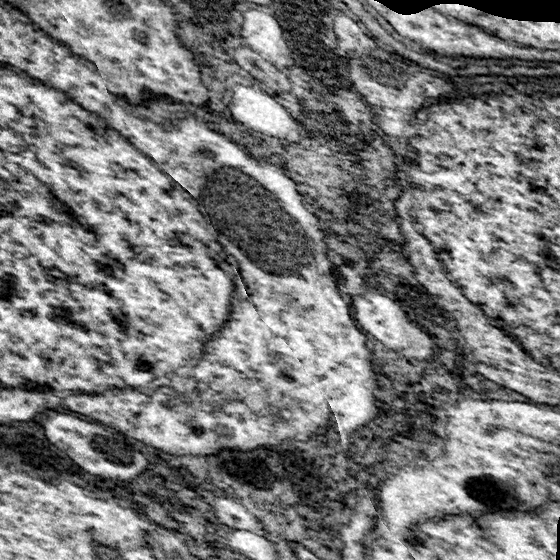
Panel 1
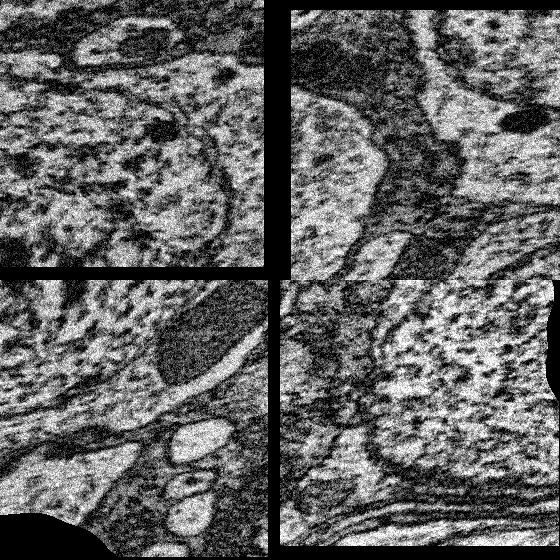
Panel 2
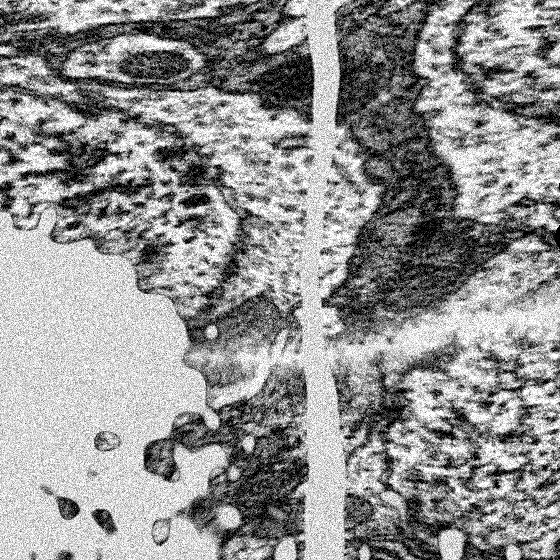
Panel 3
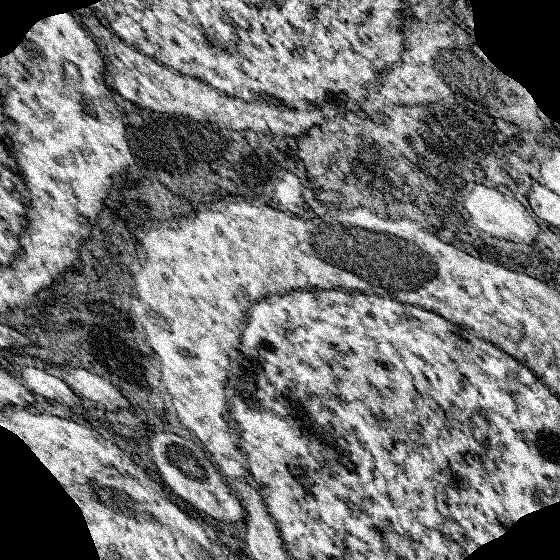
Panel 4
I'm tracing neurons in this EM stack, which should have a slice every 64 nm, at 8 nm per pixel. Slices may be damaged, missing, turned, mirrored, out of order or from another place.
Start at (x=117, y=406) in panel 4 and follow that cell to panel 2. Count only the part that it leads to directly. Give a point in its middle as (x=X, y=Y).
(x=301, y=16)

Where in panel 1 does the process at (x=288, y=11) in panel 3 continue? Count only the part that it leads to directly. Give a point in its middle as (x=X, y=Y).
(x=264, y=551)

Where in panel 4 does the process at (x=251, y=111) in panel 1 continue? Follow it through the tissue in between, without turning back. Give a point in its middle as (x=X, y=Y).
(x=493, y=211)

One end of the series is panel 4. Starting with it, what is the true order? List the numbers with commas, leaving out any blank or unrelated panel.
4, 3, 2, 1

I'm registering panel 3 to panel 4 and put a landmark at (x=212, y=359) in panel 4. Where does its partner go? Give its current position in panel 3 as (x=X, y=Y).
(x=224, y=155)

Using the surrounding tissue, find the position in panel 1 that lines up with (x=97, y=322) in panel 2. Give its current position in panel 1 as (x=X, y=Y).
(x=91, y=183)

